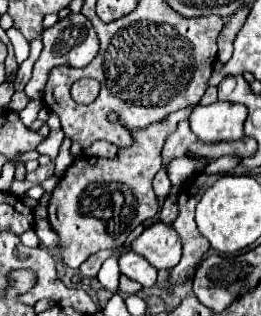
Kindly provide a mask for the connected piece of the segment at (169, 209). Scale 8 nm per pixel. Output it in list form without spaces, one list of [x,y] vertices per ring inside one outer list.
[[[167,197],[163,206],[161,207],[160,221],[171,224],[178,216],[179,210],[175,199]]]

